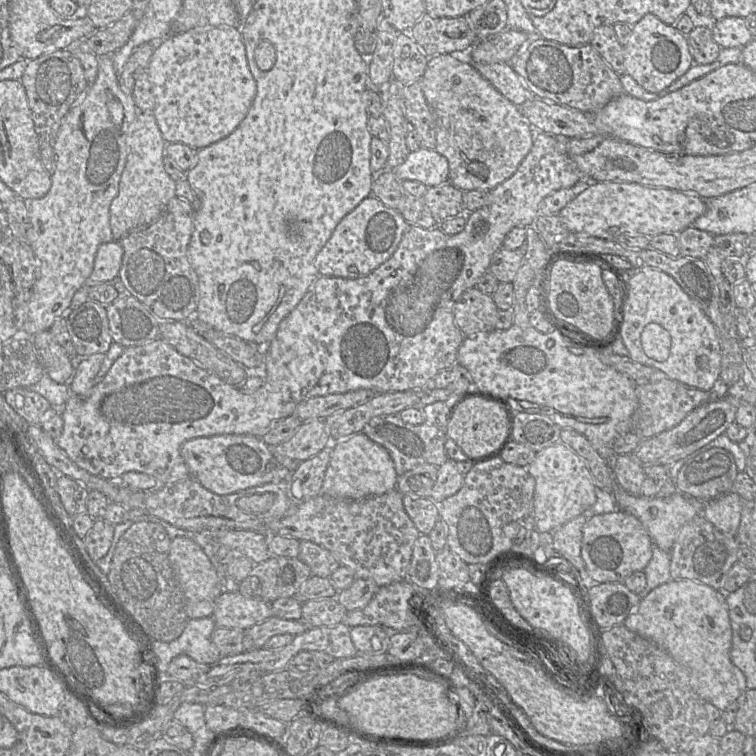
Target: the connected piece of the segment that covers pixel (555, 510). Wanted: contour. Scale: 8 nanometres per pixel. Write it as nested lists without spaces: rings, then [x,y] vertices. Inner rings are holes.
[[[562,442],[536,452],[526,469],[535,480],[533,510],[535,529],[539,532],[555,531],[596,502],[596,486],[585,461]]]

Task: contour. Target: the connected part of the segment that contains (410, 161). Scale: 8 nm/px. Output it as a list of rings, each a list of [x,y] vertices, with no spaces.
[[[435,149],[410,151],[402,164],[393,170],[397,179],[419,181],[428,188],[449,182],[447,158]]]

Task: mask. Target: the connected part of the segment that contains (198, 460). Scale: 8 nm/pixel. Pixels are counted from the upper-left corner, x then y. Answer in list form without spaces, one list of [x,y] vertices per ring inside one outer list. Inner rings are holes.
[[[222,434],[193,438],[182,444],[180,455],[190,477],[217,495],[228,495],[269,482],[278,483],[290,474],[277,461],[272,448],[262,438],[251,435]]]

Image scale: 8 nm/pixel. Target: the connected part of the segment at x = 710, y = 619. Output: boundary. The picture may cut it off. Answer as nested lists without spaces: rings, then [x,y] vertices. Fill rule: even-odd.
[[[670,579],[641,598],[639,605],[623,624],[630,631],[650,639],[684,666],[689,672],[690,685],[694,692],[721,712],[747,689],[745,675],[730,659],[732,629],[725,592],[722,590],[715,590],[690,579]]]

